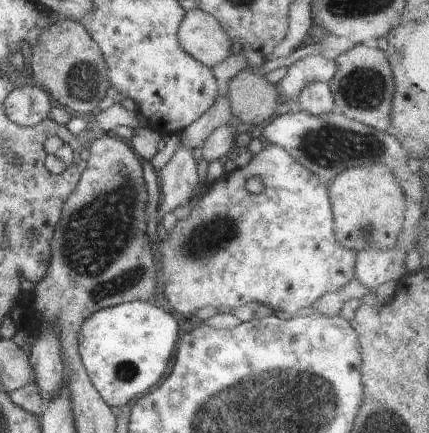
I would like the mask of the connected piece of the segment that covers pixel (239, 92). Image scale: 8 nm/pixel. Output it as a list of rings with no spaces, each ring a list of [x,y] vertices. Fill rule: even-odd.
[[[246,68],[229,80],[227,99],[233,116],[250,126],[266,122],[280,102],[277,84]]]

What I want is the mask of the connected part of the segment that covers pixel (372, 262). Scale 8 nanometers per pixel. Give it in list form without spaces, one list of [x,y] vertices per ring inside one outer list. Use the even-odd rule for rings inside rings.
[[[400,247],[383,251],[376,249],[358,251],[353,278],[362,287],[366,286],[370,292],[374,292],[380,284],[388,280],[397,281],[402,275],[408,273],[405,265],[407,252]]]

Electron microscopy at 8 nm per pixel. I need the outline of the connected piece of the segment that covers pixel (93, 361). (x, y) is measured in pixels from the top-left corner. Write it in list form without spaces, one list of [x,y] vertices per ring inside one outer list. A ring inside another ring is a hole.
[[[130,301],[84,319],[77,338],[78,354],[96,392],[110,408],[120,408],[162,380],[178,338],[174,316],[151,301]]]

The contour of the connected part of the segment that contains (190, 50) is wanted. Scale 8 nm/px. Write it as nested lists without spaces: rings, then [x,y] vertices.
[[[198,8],[184,13],[177,39],[185,53],[211,69],[231,54],[233,43],[216,17]]]

